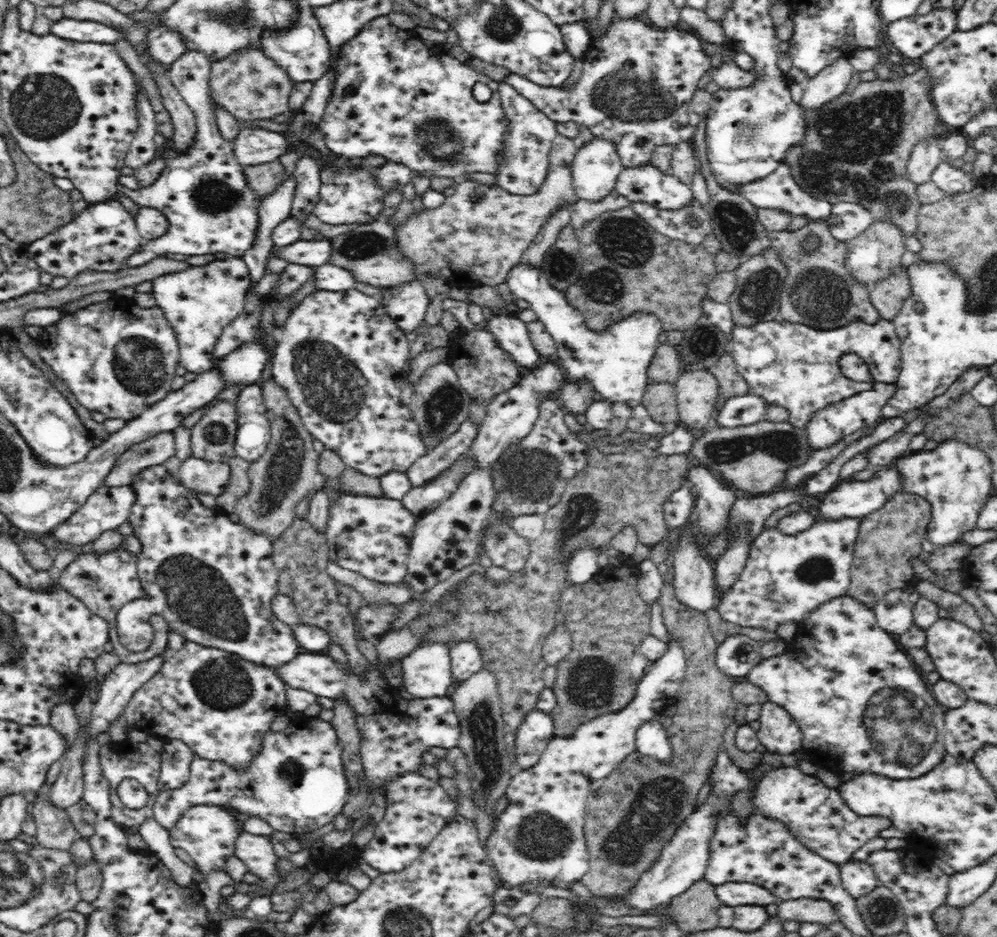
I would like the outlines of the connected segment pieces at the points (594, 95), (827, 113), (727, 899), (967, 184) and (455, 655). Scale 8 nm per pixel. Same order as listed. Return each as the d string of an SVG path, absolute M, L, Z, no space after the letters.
M625 17L625 18L614 18L612 24L604 30L604 34L600 36L592 36L592 44L590 45L590 50L587 50L583 56L583 74L580 76L580 80L572 86L572 88L562 88L560 87L545 87L539 84L534 84L531 80L525 79L522 76L511 73L510 76L506 76L504 80L500 82L511 84L516 91L527 97L532 104L536 106L544 115L548 116L548 119L552 120L556 124L574 122L578 125L584 125L588 127L592 132L594 137L607 138L614 142L616 146L616 152L620 156L620 161L625 168L638 168L641 165L648 165L650 163L654 149L662 145L678 145L681 143L693 142L695 136L695 128L690 126L690 120L688 115L690 113L690 107L692 100L695 97L695 93L698 91L698 80L702 78L704 72L711 68L710 57L706 53L702 53L702 41L697 38L694 34L688 33L683 30L656 30L648 24L644 24L642 20L638 18Z
M923 69L914 74L904 75L895 81L882 79L861 81L852 92L842 94L818 109L804 109L805 134L801 145L786 151L783 163L790 165L790 176L795 183L814 198L830 204L840 202L860 203L878 221L892 221L903 233L917 231L917 212L920 208L916 195L916 183L908 177L907 162L912 147L920 140L934 137L939 124L939 116L930 100L930 78Z
M727 882L715 885L716 895L722 904L726 906L770 906L782 902L771 890L757 885L744 882Z
M946 162L934 170L931 180L948 195L970 192L980 182L970 169L956 169Z
M464 640L449 645L453 682L465 681L469 676L482 669L482 654L479 644Z

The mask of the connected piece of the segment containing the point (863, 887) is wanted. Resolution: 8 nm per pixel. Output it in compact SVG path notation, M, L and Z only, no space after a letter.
M849 861L839 866L843 887L855 899L870 894L876 886L880 886L880 879L873 868L864 862Z

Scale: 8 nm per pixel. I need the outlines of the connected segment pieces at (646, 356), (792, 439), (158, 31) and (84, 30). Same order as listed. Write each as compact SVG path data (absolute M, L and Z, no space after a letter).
M518 263L510 269L505 280L515 299L526 300L536 313L537 319L544 323L548 333L556 343L556 353L560 367L565 372L566 379L570 382L590 382L602 399L612 403L626 403L634 408L641 404L646 387L650 384L648 374L652 359L655 358L658 336L662 334L663 324L655 313L638 311L625 317L624 320L611 324L606 330L596 331L587 327L586 320L579 310L572 307L564 295L564 291L552 287L548 277L535 265Z
M788 421L712 428L695 440L691 448L694 448L694 460L700 460L700 466L719 472L733 487L750 492L752 496L776 490L780 482L786 481L787 472L802 467L815 451L808 440L807 429Z
M158 25L148 32L146 42L147 56L154 57L154 60L171 65L186 53L186 41L182 37L182 33L178 31L170 31L164 25Z
M61 18L53 21L50 28L51 34L55 37L76 42L88 41L112 44L115 40L125 38L121 31L113 30L112 27L106 27L104 24L90 22L89 20Z

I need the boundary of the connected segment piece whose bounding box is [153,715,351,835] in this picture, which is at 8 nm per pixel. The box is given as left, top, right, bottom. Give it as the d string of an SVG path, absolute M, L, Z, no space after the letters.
M296 716L294 721L283 732L268 731L263 738L263 746L255 755L254 762L241 774L227 764L216 760L194 757L190 765L188 782L175 791L160 791L154 806L154 818L166 830L175 828L176 822L188 808L196 805L218 805L236 807L237 814L247 818L259 816L272 826L275 831L288 834L308 834L334 820L334 816L343 812L347 803L347 776L344 774L343 747L334 726L318 717Z

